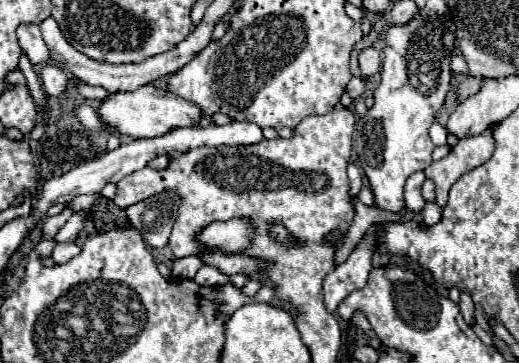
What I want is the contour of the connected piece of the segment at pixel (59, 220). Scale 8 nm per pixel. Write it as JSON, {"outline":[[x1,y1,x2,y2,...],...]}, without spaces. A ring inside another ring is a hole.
{"outline":[[66,204,66,208,58,214,58,216,52,216,52,218,46,218,44,224,42,224,42,238,54,238,54,234,64,226,64,222,72,216,72,208,70,204]]}

